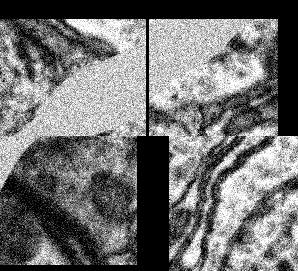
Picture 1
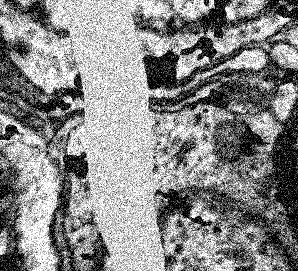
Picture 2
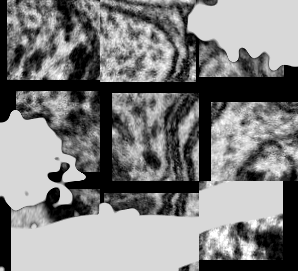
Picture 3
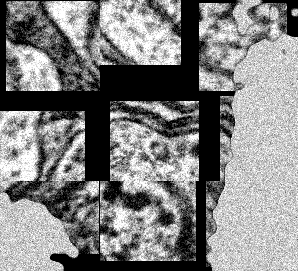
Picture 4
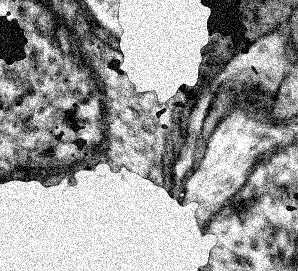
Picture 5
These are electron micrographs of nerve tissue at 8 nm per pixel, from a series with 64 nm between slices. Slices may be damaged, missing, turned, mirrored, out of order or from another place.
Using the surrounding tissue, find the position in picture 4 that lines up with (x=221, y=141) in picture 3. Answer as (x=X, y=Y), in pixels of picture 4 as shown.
(x=142, y=43)

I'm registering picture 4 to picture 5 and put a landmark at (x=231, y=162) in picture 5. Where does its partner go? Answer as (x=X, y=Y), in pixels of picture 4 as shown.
(x=147, y=32)

